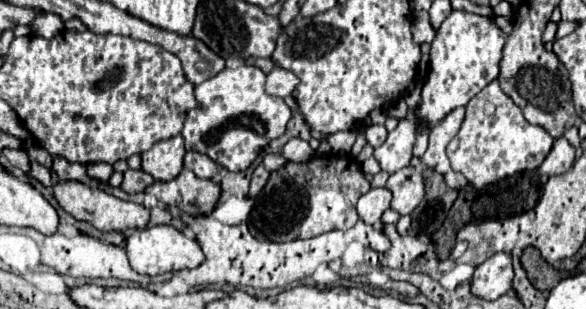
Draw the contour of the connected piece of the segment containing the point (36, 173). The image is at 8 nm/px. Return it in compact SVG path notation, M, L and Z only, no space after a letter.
M31 160L29 174L46 187L53 186L49 169L45 168L34 160Z

